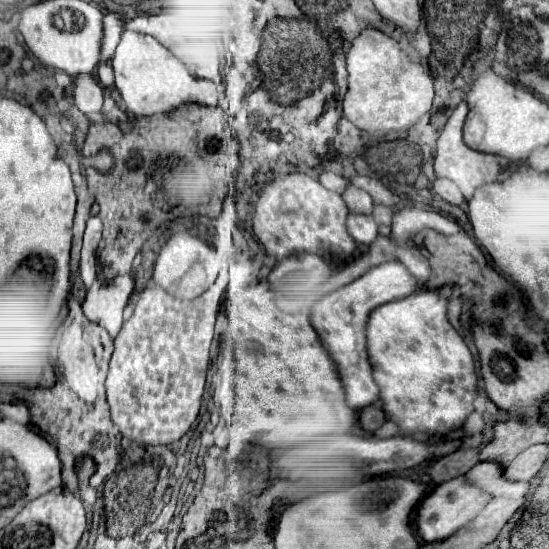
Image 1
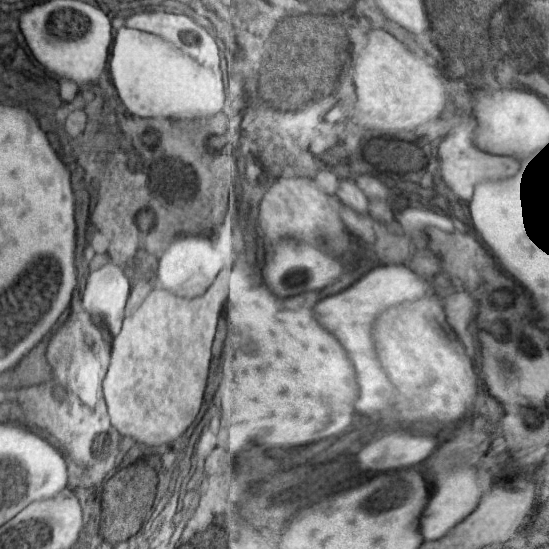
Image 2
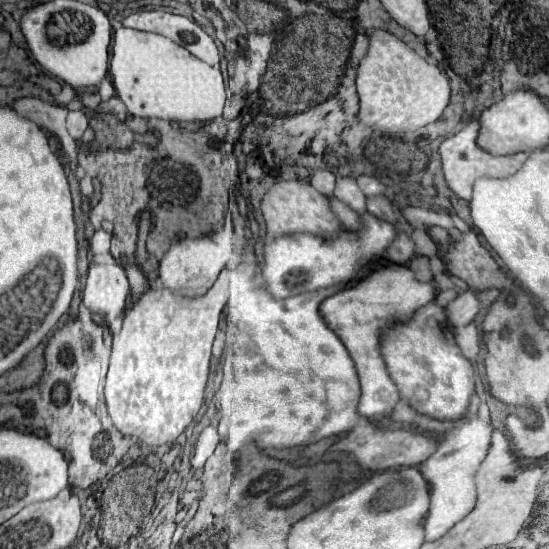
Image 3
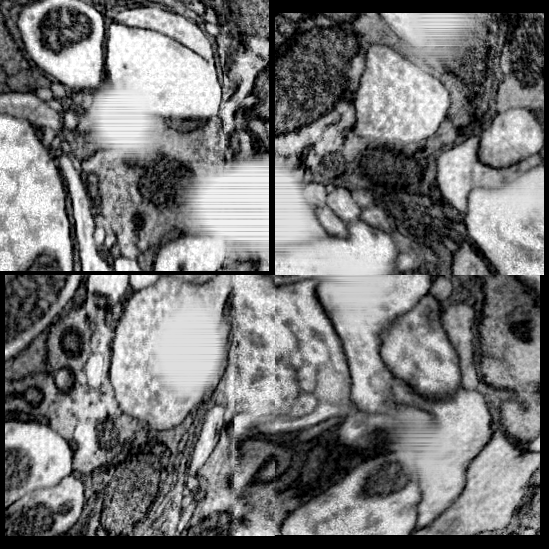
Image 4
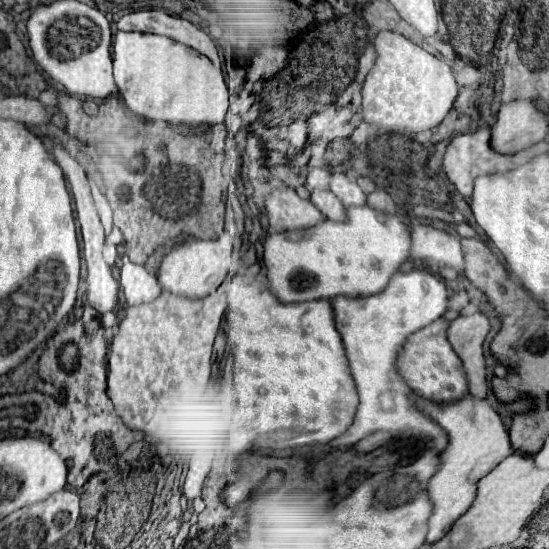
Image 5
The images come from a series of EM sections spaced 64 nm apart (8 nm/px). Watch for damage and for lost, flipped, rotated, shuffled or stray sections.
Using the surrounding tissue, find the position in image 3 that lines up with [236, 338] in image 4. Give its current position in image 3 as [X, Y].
[232, 352]

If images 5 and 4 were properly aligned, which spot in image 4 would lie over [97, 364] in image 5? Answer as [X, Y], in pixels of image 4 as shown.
[101, 350]

